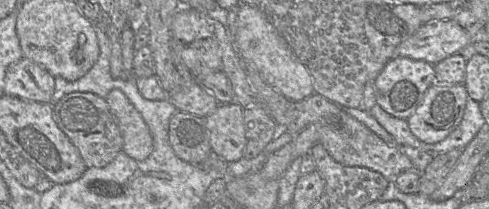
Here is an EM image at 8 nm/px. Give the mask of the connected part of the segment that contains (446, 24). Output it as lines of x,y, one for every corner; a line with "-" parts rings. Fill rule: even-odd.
453,19
429,21
396,47
393,58
407,57
436,65
454,54
470,52
473,43
473,37

